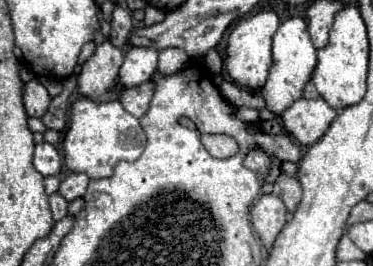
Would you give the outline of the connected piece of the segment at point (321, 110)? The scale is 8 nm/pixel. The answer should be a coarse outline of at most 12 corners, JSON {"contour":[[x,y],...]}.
{"contour":[[301,97],[281,121],[299,145],[323,137],[335,115],[325,99]]}

